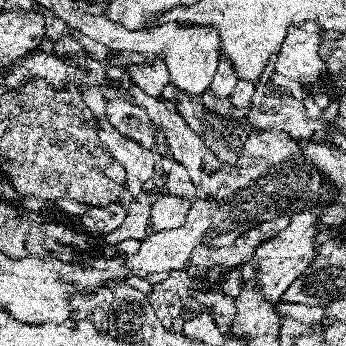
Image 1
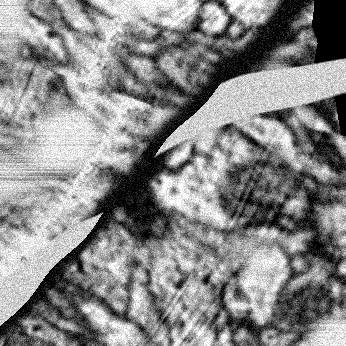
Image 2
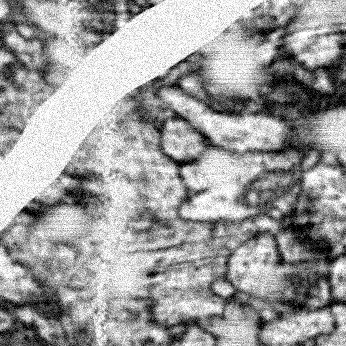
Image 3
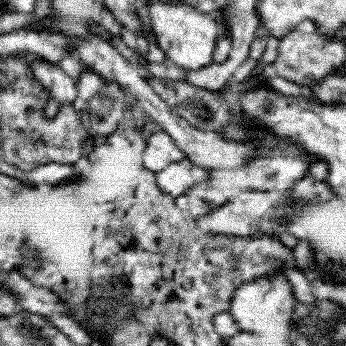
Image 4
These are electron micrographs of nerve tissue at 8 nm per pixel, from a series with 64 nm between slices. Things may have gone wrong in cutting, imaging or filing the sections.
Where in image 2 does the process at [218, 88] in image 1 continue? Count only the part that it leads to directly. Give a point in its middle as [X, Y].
[214, 24]

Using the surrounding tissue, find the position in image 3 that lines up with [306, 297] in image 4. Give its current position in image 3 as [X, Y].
[280, 262]

